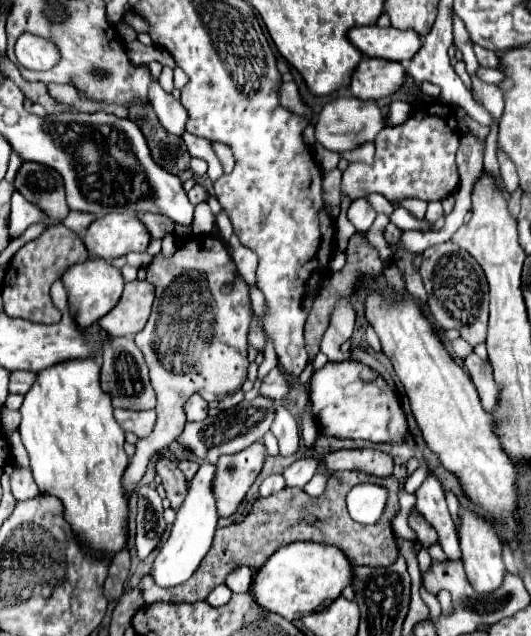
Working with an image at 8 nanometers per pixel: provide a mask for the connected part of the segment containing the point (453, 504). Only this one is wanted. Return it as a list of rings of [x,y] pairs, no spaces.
[[[444,490],[444,493],[445,493],[446,502],[448,505],[449,512],[450,512],[450,514],[452,516],[452,520],[454,522],[454,526],[457,529],[458,524],[459,524],[459,516],[458,516],[459,501],[458,501],[457,497],[452,492]]]

